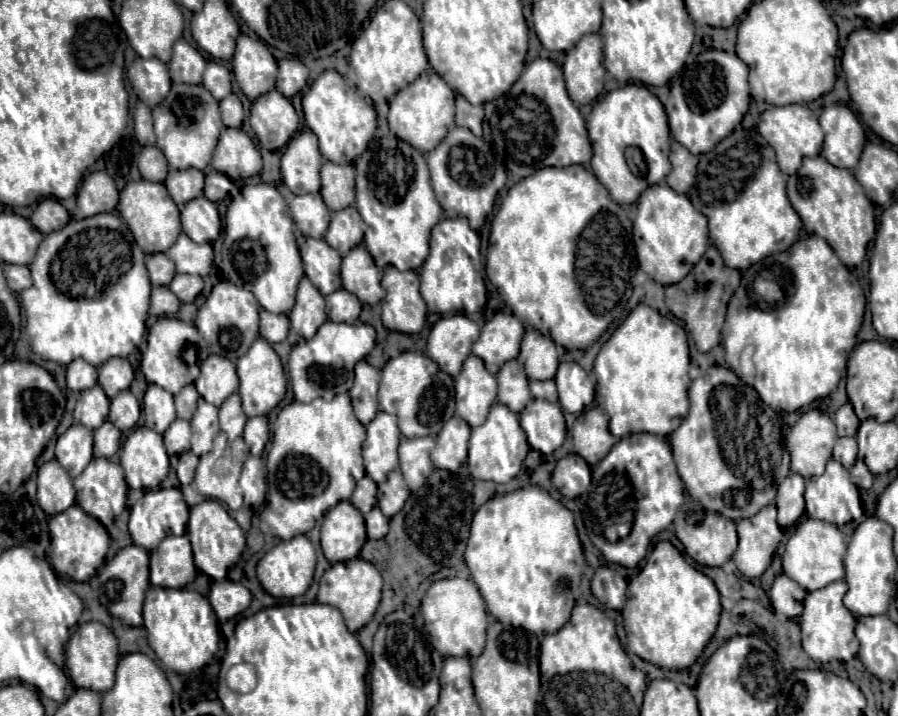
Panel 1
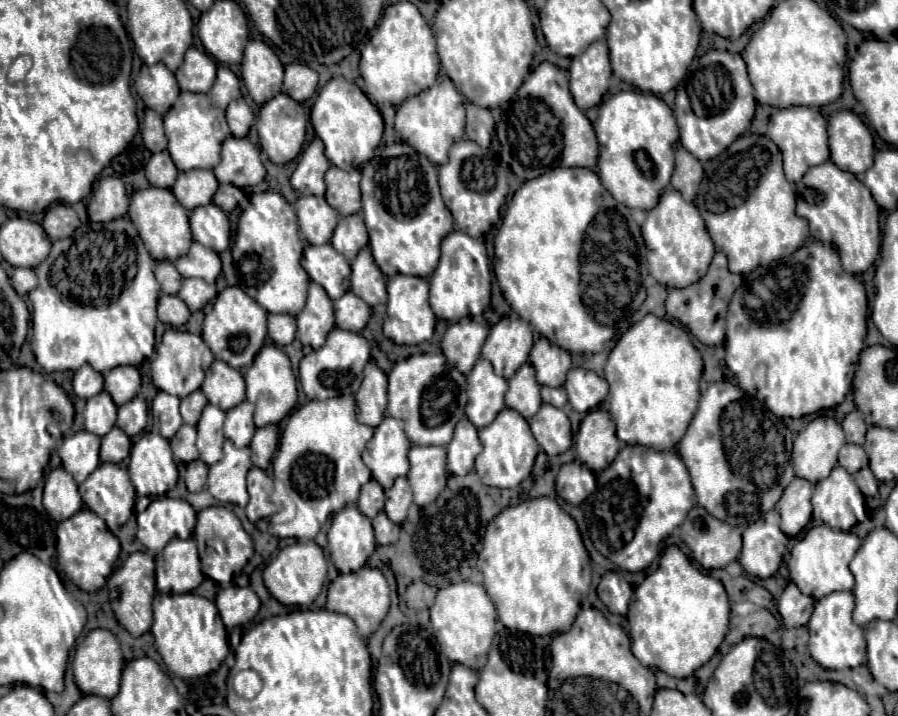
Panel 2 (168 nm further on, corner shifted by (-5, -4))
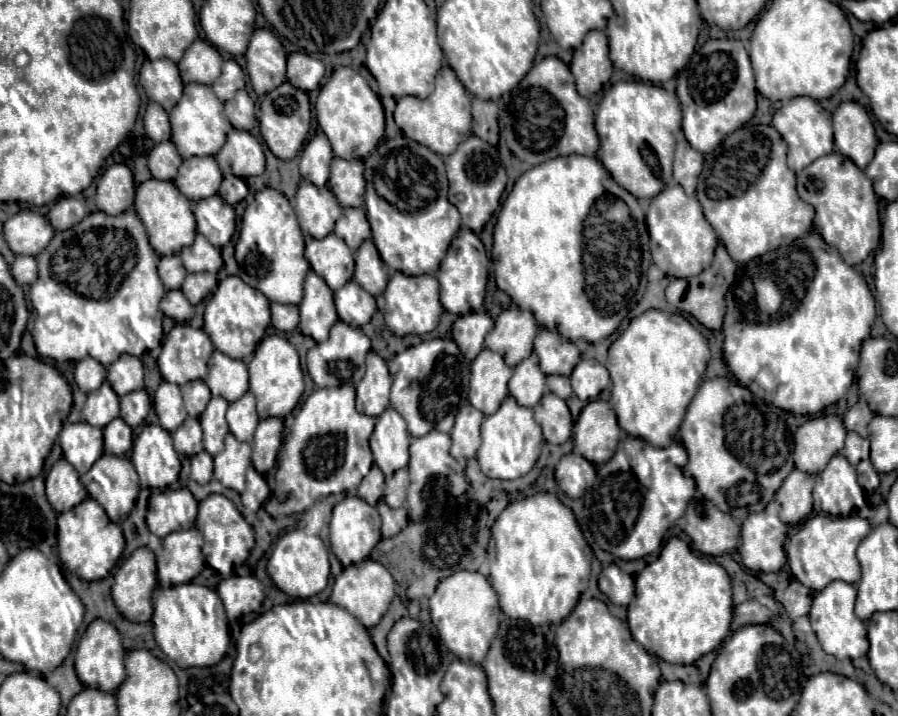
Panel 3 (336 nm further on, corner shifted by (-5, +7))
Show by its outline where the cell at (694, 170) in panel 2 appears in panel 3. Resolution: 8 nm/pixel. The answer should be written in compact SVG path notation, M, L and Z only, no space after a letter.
M685 139L679 141L675 149L675 169L673 169L675 183L679 183L687 195L695 195L701 171L703 171L703 155L695 151Z

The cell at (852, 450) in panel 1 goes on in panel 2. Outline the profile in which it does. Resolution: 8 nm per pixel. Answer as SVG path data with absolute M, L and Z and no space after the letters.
M845 444L839 452L839 466L843 466L849 474L857 474L861 468L861 462L865 458L865 452L857 444Z

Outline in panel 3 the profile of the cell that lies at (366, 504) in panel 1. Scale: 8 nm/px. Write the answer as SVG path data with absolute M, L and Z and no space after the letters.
M377 465L371 467L371 471L363 477L363 481L357 487L357 495L367 501L369 505L377 505L383 499L385 493L385 481L383 481L383 473Z

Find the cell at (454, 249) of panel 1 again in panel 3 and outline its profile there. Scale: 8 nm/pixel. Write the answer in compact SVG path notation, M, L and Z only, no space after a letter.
M463 227L459 231L459 235L451 241L447 257L441 261L439 275L437 275L439 285L441 285L441 301L449 313L465 315L465 313L471 313L471 311L483 307L485 298L483 277L485 277L485 285L487 285L488 264L486 250L479 237L471 229Z

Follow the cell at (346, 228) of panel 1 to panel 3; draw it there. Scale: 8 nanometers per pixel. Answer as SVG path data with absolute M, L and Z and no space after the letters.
M345 207L341 219L335 223L337 237L347 241L347 245L355 251L365 239L371 239L371 227L365 217L365 209L355 209L355 207Z

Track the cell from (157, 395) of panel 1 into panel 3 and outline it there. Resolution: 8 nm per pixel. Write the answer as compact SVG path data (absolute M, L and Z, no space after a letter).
M163 381L155 393L155 413L159 417L159 423L167 431L175 431L187 417L183 397L179 391L179 385L171 385Z

